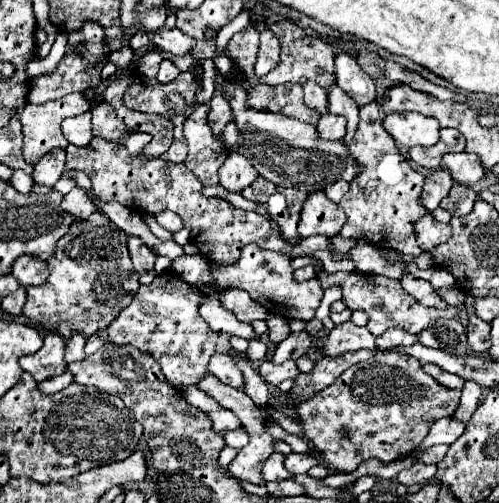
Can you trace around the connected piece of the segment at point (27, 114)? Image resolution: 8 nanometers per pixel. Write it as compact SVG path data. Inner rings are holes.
M70 93L62 99L56 99L56 101L48 101L48 103L42 103L42 105L32 105L32 103L26 103L22 107L22 117L20 117L20 123L22 123L22 131L24 131L24 145L22 145L22 153L24 153L24 161L34 165L40 161L40 157L44 157L44 153L56 149L56 147L62 147L66 149L68 141L64 139L62 131L60 131L60 125L66 117L74 117L74 115L80 115L84 111L90 111L90 103L84 99L82 93Z

